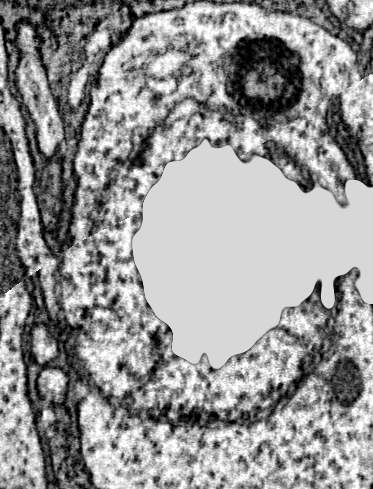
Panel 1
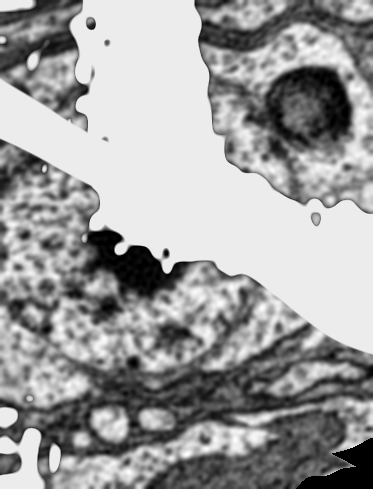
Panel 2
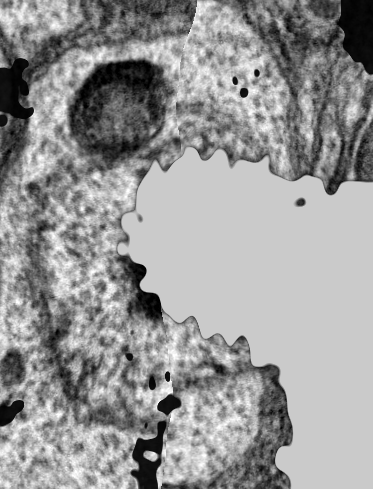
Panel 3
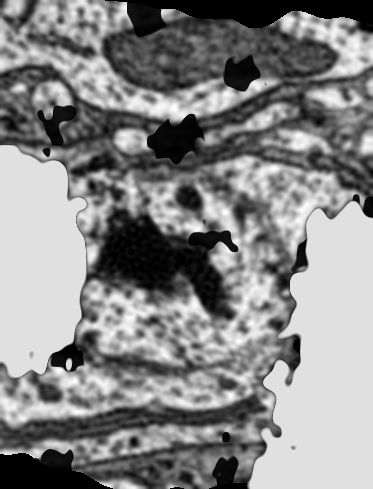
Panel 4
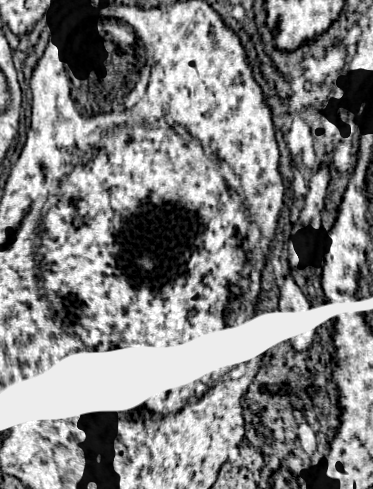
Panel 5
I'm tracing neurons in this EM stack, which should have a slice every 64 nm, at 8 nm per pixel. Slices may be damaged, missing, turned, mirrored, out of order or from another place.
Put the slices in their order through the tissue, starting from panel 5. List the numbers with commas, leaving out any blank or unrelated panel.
5, 4, 3, 2, 1

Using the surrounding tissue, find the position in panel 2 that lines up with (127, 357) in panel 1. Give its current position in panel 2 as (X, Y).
(79, 328)

